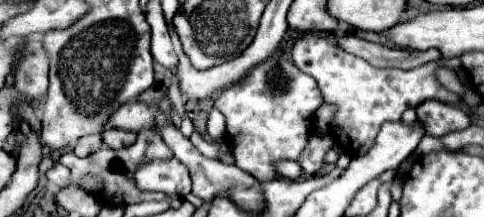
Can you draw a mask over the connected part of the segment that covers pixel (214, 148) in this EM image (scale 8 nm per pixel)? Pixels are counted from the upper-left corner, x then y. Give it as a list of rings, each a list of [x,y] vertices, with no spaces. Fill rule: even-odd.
[[[194,131],[190,136],[190,141],[198,149],[198,151],[204,156],[218,159],[219,157],[218,145],[203,139],[199,132]]]

